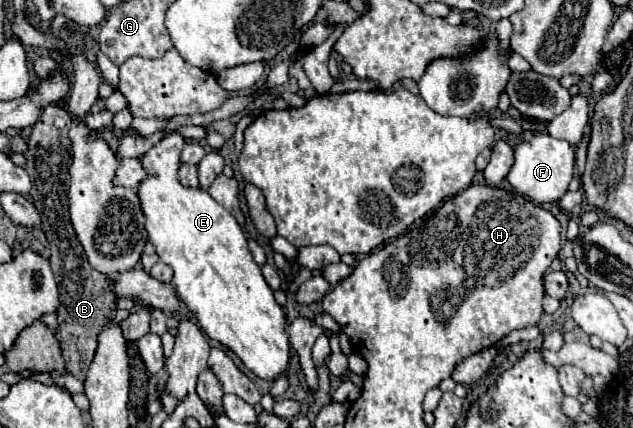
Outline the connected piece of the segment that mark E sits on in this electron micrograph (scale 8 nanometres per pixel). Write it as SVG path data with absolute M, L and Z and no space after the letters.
M174 133L154 145L148 153L140 157L142 167L146 171L146 179L138 185L136 193L140 199L140 207L144 213L144 229L148 241L154 245L162 263L172 267L174 277L172 283L178 291L178 297L186 303L186 307L196 315L202 331L230 347L242 363L260 379L278 379L288 369L290 359L290 341L286 333L286 317L282 307L274 299L274 291L268 287L266 279L260 273L260 267L252 259L246 243L246 235L242 233L236 219L216 203L208 191L200 187L180 185L178 169L180 169L180 151L184 147L184 137Z

